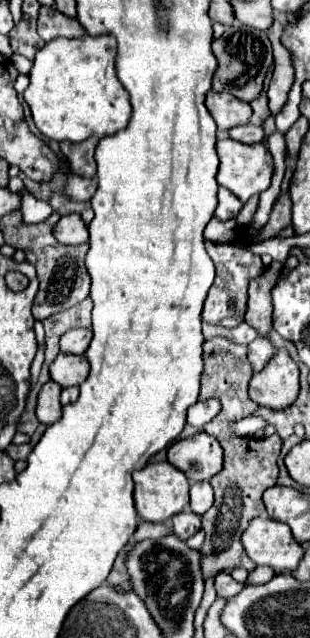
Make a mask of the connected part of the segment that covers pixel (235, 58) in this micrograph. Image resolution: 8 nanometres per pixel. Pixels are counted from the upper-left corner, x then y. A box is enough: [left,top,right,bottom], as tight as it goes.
[212,27,274,101]

